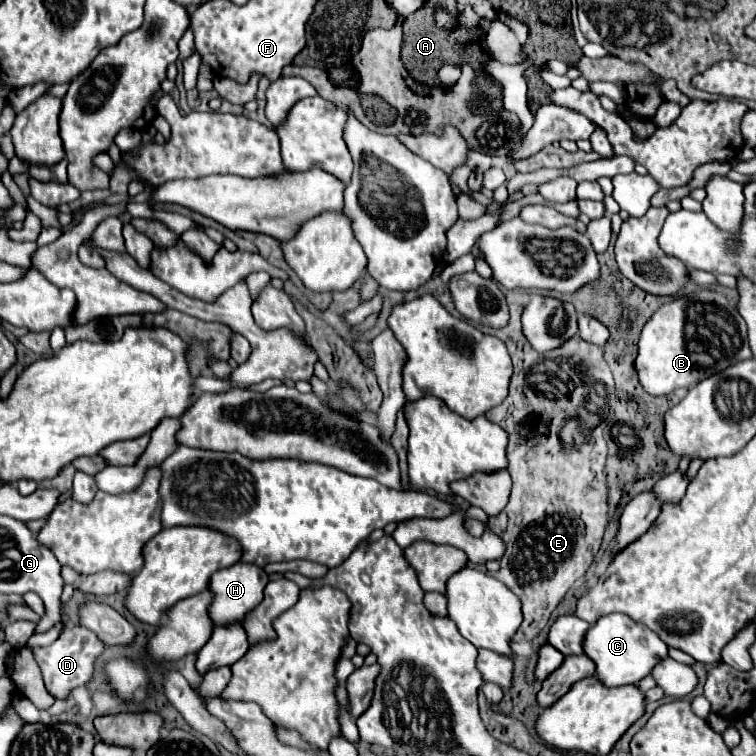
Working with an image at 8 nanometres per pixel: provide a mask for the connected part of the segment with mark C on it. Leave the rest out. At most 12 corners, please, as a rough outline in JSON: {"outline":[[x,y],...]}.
{"outline":[[611,613],[589,627],[585,655],[607,687],[641,681],[667,645]]}

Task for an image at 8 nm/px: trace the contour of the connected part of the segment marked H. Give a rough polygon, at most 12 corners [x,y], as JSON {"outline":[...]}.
{"outline":[[241,561],[217,571],[209,617],[225,627],[263,601],[269,579]]}

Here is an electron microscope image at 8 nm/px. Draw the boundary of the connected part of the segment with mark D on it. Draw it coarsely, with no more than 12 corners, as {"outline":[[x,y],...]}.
{"outline":[[65,625],[35,647],[47,691],[65,699],[89,683],[105,647],[93,631]]}

